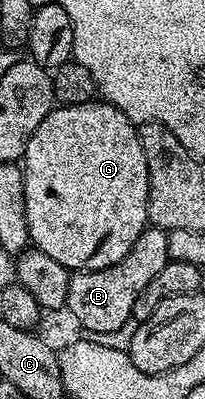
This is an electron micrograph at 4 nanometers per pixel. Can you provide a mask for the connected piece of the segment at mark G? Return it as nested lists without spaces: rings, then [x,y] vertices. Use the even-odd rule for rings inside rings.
[[[104,100],[53,108],[31,136],[23,159],[29,241],[71,272],[119,264],[149,225],[149,173],[137,126]]]

